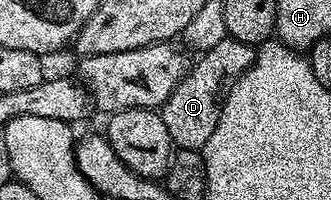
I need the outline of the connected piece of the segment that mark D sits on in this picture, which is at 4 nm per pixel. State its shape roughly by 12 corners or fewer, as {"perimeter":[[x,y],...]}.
{"perimeter":[[252,44],[202,52],[161,106],[176,148],[202,152]]}

